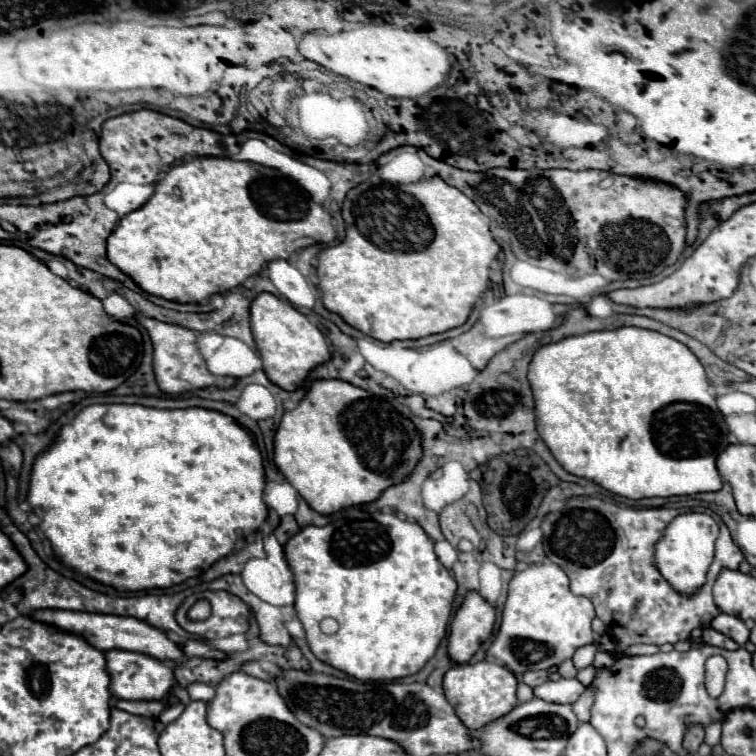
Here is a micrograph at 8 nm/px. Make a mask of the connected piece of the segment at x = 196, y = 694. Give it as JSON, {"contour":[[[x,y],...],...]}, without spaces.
{"contour":[[[193,683],[187,687],[187,691],[189,691],[189,697],[197,701],[211,701],[215,697],[215,689],[205,683]]]}

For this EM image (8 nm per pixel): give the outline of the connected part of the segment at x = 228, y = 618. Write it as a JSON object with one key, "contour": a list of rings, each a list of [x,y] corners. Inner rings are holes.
{"contour":[[[203,591],[191,595],[177,609],[175,617],[185,631],[193,635],[201,635],[207,641],[221,639],[235,633],[247,633],[249,629],[249,607],[237,595],[231,595],[227,591]],[[199,599],[211,601],[211,617],[205,621],[191,621],[187,617],[187,611]]]}

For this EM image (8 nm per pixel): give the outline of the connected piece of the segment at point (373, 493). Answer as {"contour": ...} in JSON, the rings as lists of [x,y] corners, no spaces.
{"contour":[[[341,379],[313,381],[307,397],[283,415],[275,433],[275,465],[307,505],[321,515],[333,515],[341,509],[379,499],[385,489],[403,483],[415,471],[421,457],[423,439],[409,417],[399,413],[387,399],[375,397]]]}

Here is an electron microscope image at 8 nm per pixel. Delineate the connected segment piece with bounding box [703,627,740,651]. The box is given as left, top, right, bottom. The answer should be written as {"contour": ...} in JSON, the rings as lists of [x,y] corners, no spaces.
{"contour":[[[711,627],[703,629],[703,641],[705,641],[705,643],[709,643],[709,645],[715,645],[715,647],[731,651],[737,650],[740,647],[732,639],[729,639],[722,633],[719,633],[716,630],[711,629]]]}

